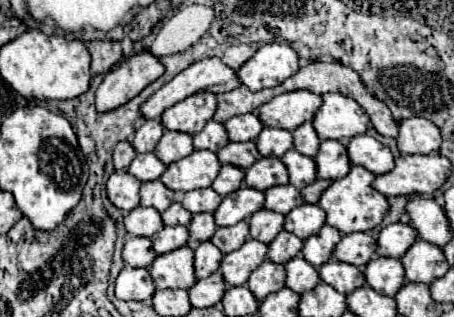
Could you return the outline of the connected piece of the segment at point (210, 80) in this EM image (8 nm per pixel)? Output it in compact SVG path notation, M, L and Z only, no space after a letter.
M206 58L206 60L190 64L178 76L174 76L168 84L164 84L158 92L154 92L152 98L148 98L148 102L142 104L142 116L144 118L160 118L166 108L174 106L176 102L182 102L184 98L188 98L188 96L192 96L192 94L196 94L200 90L206 90L206 92L212 92L212 94L220 94L220 92L236 90L240 84L242 82L238 82L238 72L236 70L226 66L220 58Z

